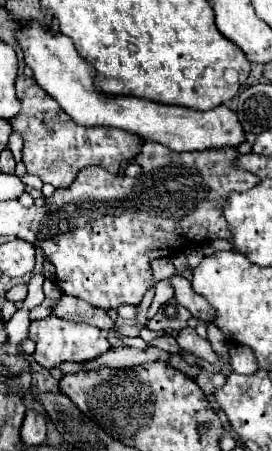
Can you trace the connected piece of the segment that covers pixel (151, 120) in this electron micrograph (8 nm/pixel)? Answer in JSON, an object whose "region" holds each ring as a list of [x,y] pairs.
{"region":[[[38,22],[16,28],[16,40],[24,52],[26,64],[34,70],[36,82],[64,108],[64,112],[80,126],[112,126],[138,134],[158,144],[168,146],[174,152],[194,152],[224,146],[240,146],[244,142],[244,130],[236,112],[226,106],[216,106],[212,110],[194,110],[182,106],[166,106],[152,100],[128,98],[128,96],[104,96],[94,90],[92,66],[84,62],[72,40],[60,32],[52,32]]]}

